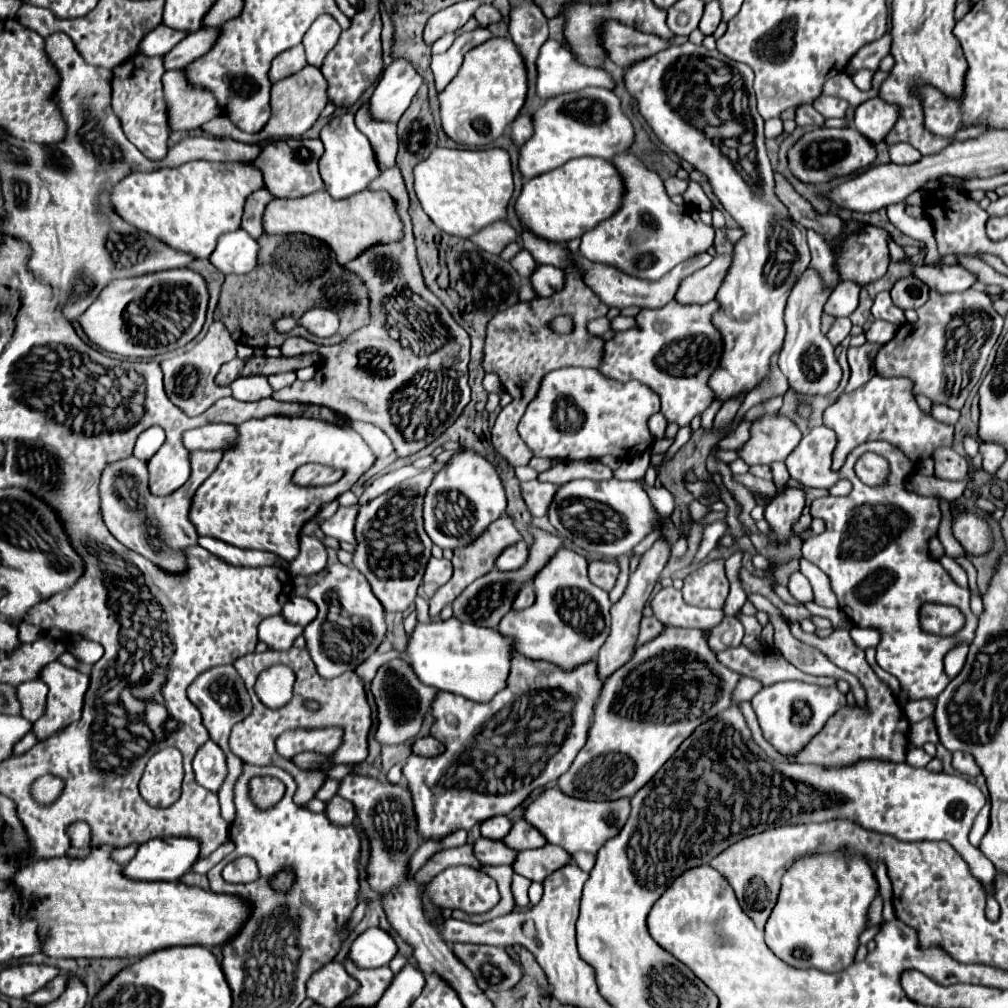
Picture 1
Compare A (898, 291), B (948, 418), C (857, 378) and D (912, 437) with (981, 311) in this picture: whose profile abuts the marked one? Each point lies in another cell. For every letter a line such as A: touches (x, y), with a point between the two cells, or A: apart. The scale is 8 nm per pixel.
A: touches (926, 302)
B: touches (947, 406)
C: touches (873, 357)
D: touches (899, 376)

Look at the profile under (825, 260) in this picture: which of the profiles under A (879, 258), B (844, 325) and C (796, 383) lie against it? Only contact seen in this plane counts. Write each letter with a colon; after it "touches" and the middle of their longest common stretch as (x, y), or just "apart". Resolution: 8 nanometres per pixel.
A: touches (834, 269)
B: apart
C: touches (821, 276)

